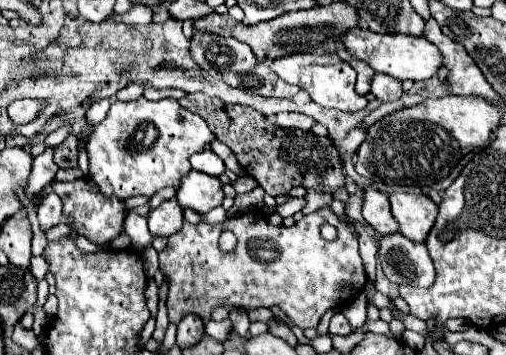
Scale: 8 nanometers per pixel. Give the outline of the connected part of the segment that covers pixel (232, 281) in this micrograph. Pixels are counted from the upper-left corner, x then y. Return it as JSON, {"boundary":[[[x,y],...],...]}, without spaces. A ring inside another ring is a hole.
{"boundary":[[[331,209],[305,215],[293,227],[273,227],[267,223],[265,213],[231,217],[221,227],[209,227],[203,221],[197,225],[183,221],[183,229],[171,235],[167,249],[159,253],[159,267],[169,279],[167,311],[171,323],[179,323],[189,313],[209,319],[211,309],[219,305],[245,311],[279,307],[293,325],[309,329],[317,327],[331,307],[355,299],[367,281],[357,239],[339,223]],[[325,223],[337,227],[337,239],[325,241],[321,237],[321,225]],[[223,229],[237,235],[237,247],[229,255],[217,249]]]}

